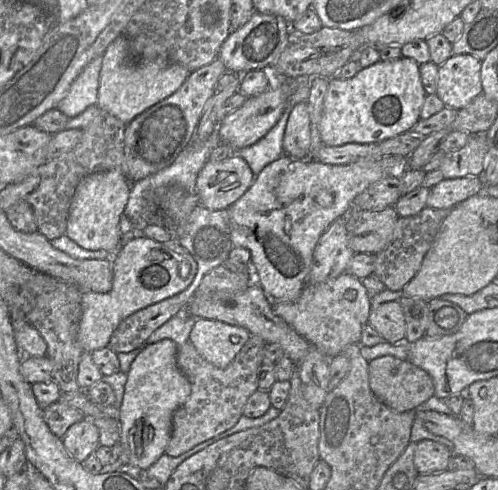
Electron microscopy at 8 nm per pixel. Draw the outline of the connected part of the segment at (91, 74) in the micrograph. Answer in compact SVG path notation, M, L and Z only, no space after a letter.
M102 57L88 63L72 83L68 95L58 104L57 109L69 119L97 104L101 67Z

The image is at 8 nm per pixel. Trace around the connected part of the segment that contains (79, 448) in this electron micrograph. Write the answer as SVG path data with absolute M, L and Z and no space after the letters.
M84 417L82 420L75 422L61 438L68 453L79 462L83 462L90 454L95 454L97 447L100 446L99 430L89 418L96 417Z

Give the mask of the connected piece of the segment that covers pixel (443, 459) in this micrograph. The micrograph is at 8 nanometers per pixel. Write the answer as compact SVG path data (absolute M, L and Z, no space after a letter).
M432 440L416 443L414 466L419 474L433 474L447 470L452 451L447 446Z

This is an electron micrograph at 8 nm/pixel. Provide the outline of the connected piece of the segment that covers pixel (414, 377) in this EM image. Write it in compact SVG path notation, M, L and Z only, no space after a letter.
M381 356L368 362L369 386L374 396L396 412L417 410L426 400L434 396L431 376L408 359Z

